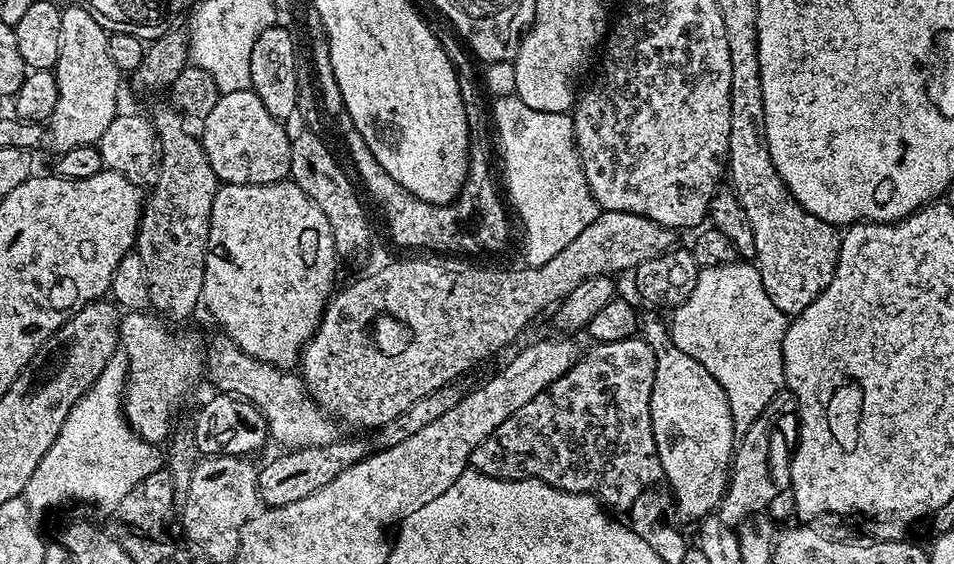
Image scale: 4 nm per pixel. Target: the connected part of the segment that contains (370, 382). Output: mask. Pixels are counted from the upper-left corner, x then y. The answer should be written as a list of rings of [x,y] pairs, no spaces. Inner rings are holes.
[[[601,211],[570,246],[537,268],[519,266],[499,272],[496,268],[471,268],[468,264],[439,264],[436,258],[388,264],[373,276],[341,287],[329,300],[319,328],[302,353],[302,375],[308,393],[321,411],[341,425],[363,430],[382,426],[398,418],[402,410],[410,410],[426,394],[459,381],[472,364],[502,351],[539,312],[559,305],[586,278],[633,271],[642,262],[671,251],[674,236],[673,229],[642,215]]]

